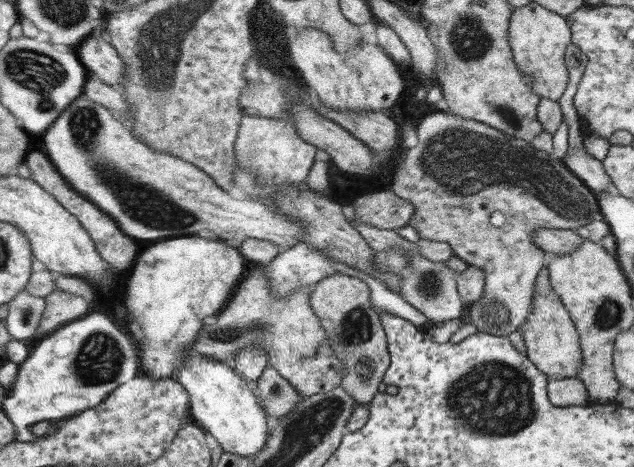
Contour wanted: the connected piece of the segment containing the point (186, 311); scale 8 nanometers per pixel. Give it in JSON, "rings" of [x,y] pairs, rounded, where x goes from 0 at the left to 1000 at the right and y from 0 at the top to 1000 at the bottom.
{"rings":[[[320,497],[314,499],[314,507],[276,507],[276,516],[273,516],[273,512],[263,512],[263,516],[244,520],[244,525],[238,525],[238,529],[213,559],[210,574],[203,580],[207,597],[203,597],[203,610],[200,610],[197,623],[197,657],[203,683],[218,690],[227,715],[227,728],[218,732],[224,760],[222,803],[244,812],[273,809],[274,799],[281,794],[281,782],[287,779],[292,762],[314,762],[314,758],[304,749],[304,739],[311,734],[311,722],[314,722],[314,713],[317,713],[317,704],[320,704],[320,679],[326,679],[326,675],[333,675],[333,670],[342,675],[342,670],[358,653],[361,636],[368,632],[369,621],[383,595],[383,557],[386,555],[375,540],[371,525],[358,525],[358,516],[352,516],[352,507],[341,505],[339,499]]]}

